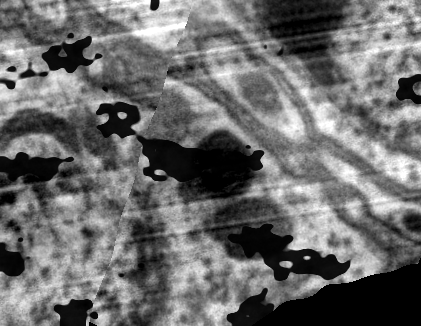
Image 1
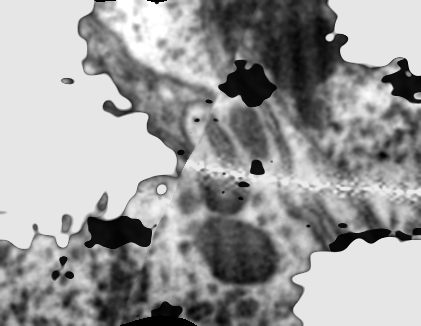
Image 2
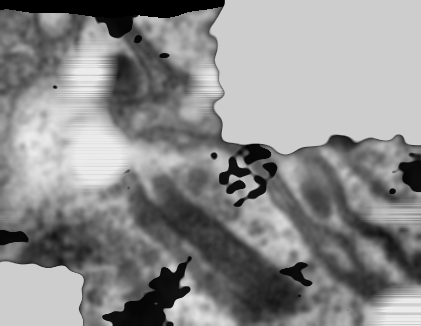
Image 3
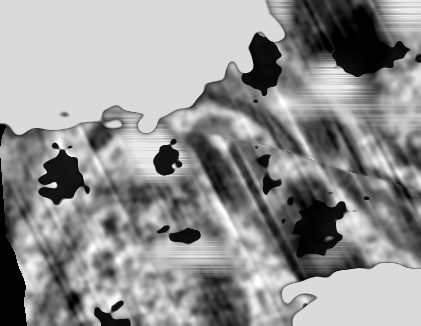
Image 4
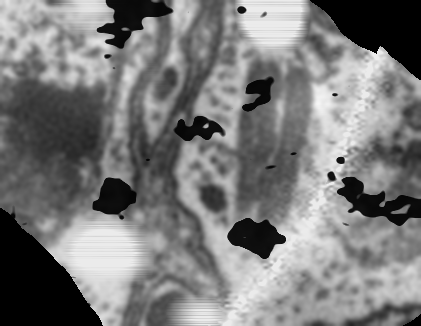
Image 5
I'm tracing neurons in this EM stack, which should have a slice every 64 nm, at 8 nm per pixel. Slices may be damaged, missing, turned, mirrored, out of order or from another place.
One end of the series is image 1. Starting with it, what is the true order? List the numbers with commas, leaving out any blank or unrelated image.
1, 2, 4, 3, 5

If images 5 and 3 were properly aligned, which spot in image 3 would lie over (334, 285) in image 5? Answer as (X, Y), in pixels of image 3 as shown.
(46, 216)

